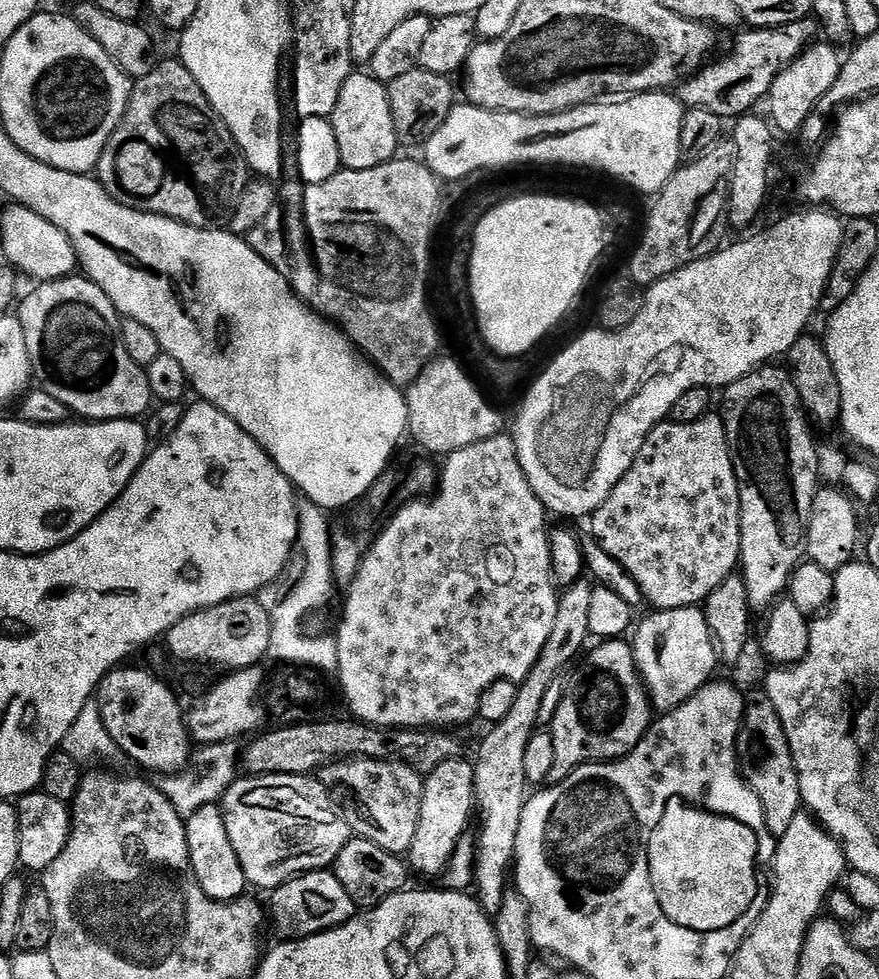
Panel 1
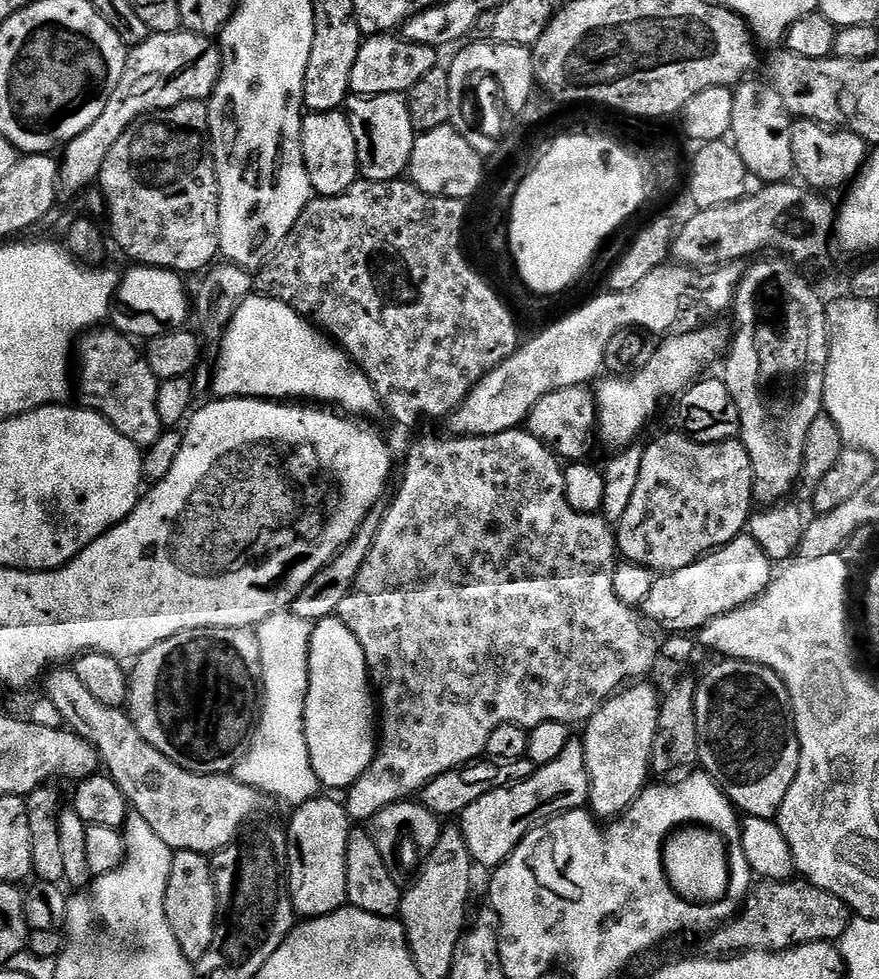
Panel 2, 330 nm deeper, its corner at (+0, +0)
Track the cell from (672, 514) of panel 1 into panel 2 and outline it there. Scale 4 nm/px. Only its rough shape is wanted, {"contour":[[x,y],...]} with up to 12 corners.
{"contour":[[679,430],[644,448],[615,525],[629,564],[663,574],[747,529],[739,439]]}

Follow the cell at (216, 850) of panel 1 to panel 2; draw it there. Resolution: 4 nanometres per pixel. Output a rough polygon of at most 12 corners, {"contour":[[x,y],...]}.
{"contour":[[176,852],[164,895],[182,954],[210,950],[216,879],[202,852]]}

